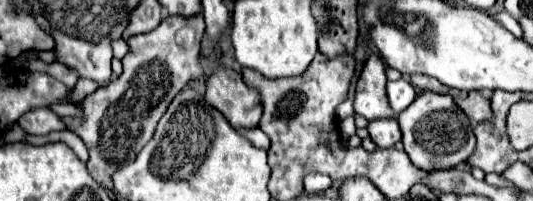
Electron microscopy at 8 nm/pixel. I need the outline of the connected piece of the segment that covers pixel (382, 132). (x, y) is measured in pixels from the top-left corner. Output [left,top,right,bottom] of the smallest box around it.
[367,118,401,148]

